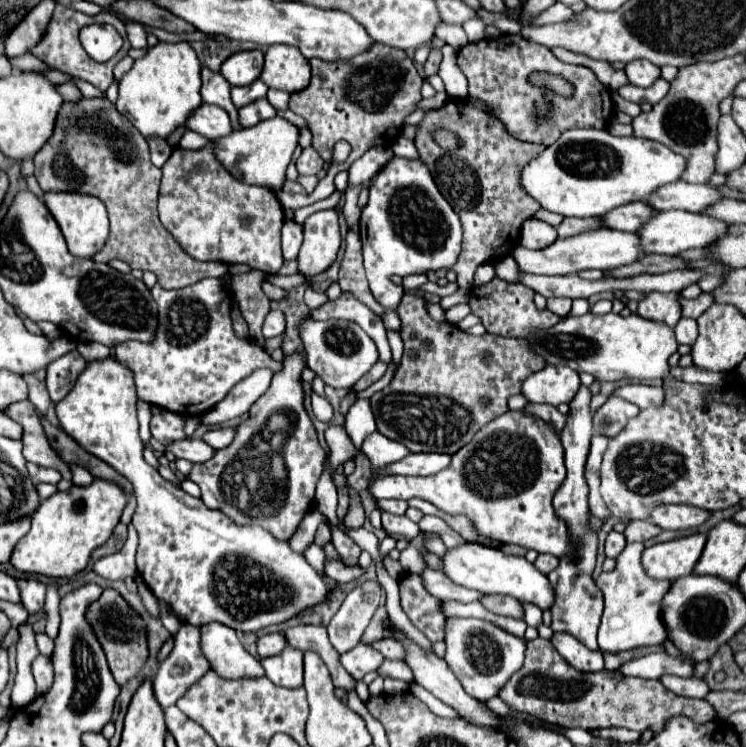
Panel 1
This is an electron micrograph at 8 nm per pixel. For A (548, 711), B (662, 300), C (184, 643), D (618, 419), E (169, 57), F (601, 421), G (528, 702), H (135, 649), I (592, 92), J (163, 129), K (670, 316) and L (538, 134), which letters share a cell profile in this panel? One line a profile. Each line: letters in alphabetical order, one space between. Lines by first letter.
A G
B K
C
D F
E J
H
I L

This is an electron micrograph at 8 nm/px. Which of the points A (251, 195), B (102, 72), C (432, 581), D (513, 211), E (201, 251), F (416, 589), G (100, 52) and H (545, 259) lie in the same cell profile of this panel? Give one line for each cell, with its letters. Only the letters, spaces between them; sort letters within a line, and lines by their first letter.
A E
B
C
D
F
G
H

